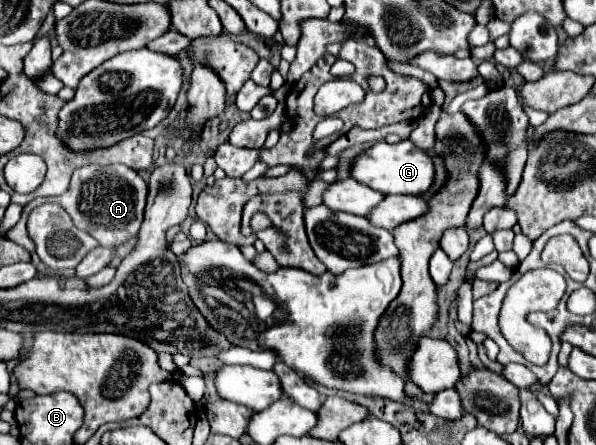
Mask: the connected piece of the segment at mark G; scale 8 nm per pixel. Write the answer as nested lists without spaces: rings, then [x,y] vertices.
[[[377,141],[373,147],[353,159],[351,177],[383,195],[419,195],[433,183],[433,161],[425,151],[409,141],[399,141],[395,145]]]

